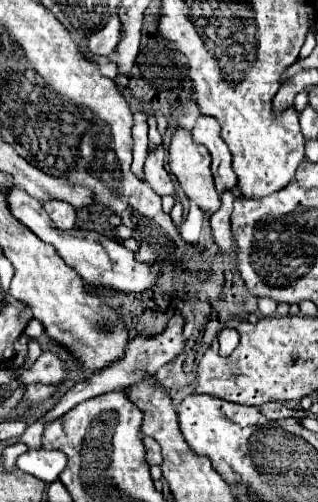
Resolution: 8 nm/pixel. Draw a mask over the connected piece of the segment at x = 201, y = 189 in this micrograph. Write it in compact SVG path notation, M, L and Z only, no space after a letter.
M177 127L177 131L171 137L171 145L169 145L169 169L171 173L177 177L177 181L181 183L181 189L185 191L185 195L195 201L203 211L215 213L221 205L217 189L215 189L215 181L211 175L211 155L207 153L205 145L199 145L193 141L191 131Z

